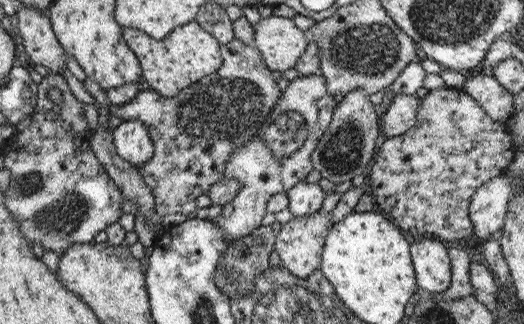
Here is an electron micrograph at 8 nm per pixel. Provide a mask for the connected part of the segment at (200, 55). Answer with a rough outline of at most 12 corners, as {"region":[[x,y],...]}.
{"region":[[195,21],[163,40],[122,39],[163,98],[215,72],[221,44]]}

